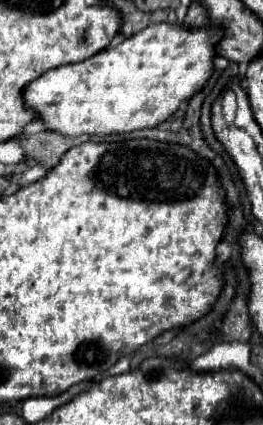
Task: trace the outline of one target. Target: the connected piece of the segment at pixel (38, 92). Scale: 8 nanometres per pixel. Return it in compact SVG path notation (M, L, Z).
M151 25L115 47L107 47L83 63L57 67L31 81L23 91L25 105L37 113L45 131L67 137L113 135L157 127L181 103L191 99L213 73L215 43L221 31L183 29L181 25Z

